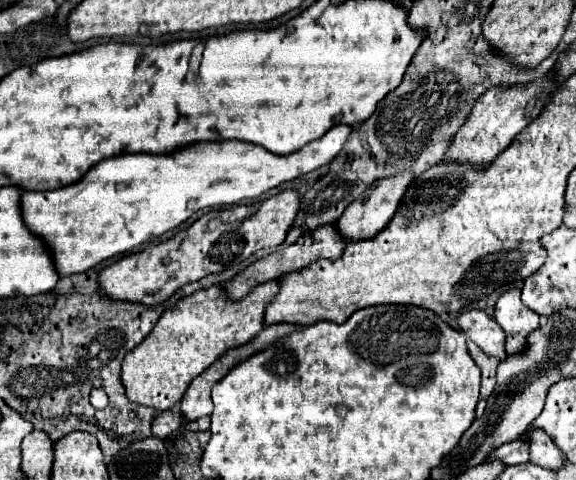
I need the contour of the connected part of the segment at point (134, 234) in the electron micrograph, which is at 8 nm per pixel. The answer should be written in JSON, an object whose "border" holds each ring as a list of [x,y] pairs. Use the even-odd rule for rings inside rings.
{"border":[[[334,125],[322,141],[286,157],[266,153],[260,145],[244,141],[202,141],[164,155],[128,153],[110,157],[94,165],[74,185],[54,191],[24,191],[22,217],[30,231],[50,247],[60,277],[82,273],[104,259],[136,249],[152,235],[160,237],[176,229],[200,209],[254,199],[284,181],[328,165],[340,153],[352,129],[352,125]]]}

